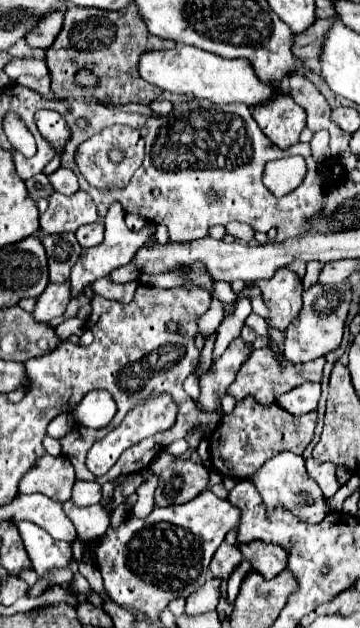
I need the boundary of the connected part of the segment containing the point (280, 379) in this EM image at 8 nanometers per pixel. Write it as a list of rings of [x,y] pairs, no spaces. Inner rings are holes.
[[[263,347],[263,349],[257,349],[257,351],[251,353],[249,363],[245,363],[241,367],[235,381],[228,387],[227,393],[233,395],[237,401],[243,401],[245,397],[253,397],[259,405],[273,405],[277,395],[287,393],[289,389],[293,389],[297,385],[303,385],[307,381],[319,383],[321,375],[323,375],[323,363],[325,363],[325,359],[321,357],[317,361],[311,361],[311,363],[305,363],[305,365],[289,365],[289,361],[285,361],[283,367],[281,367],[275,361],[273,351]]]

